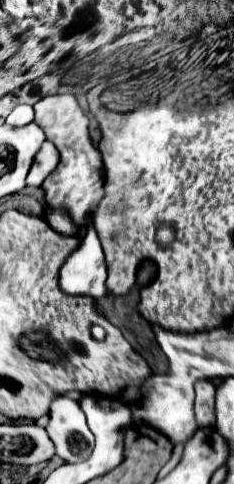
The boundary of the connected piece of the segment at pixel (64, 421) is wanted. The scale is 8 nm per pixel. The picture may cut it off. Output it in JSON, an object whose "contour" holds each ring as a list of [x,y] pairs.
{"contour":[[[57,394],[49,406],[49,416],[47,432],[55,442],[57,456],[73,464],[87,460],[93,450],[93,434],[81,406],[75,400]]]}

